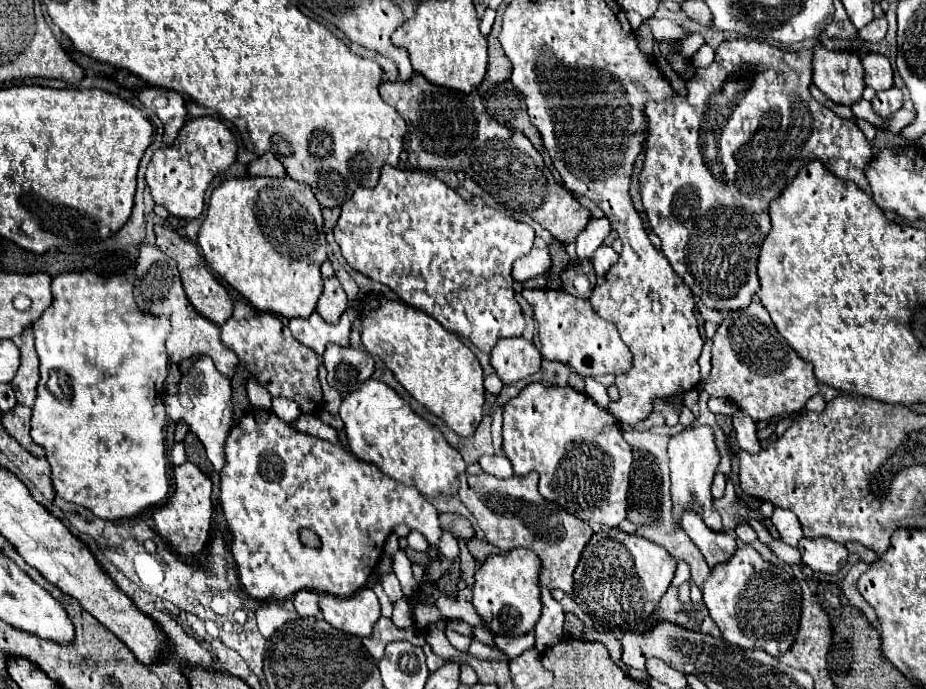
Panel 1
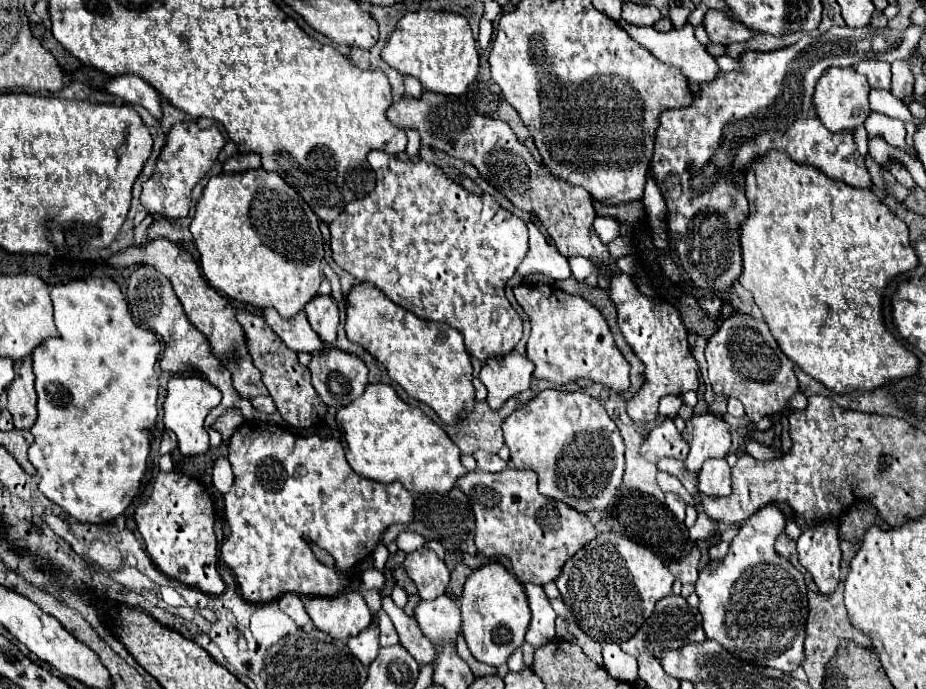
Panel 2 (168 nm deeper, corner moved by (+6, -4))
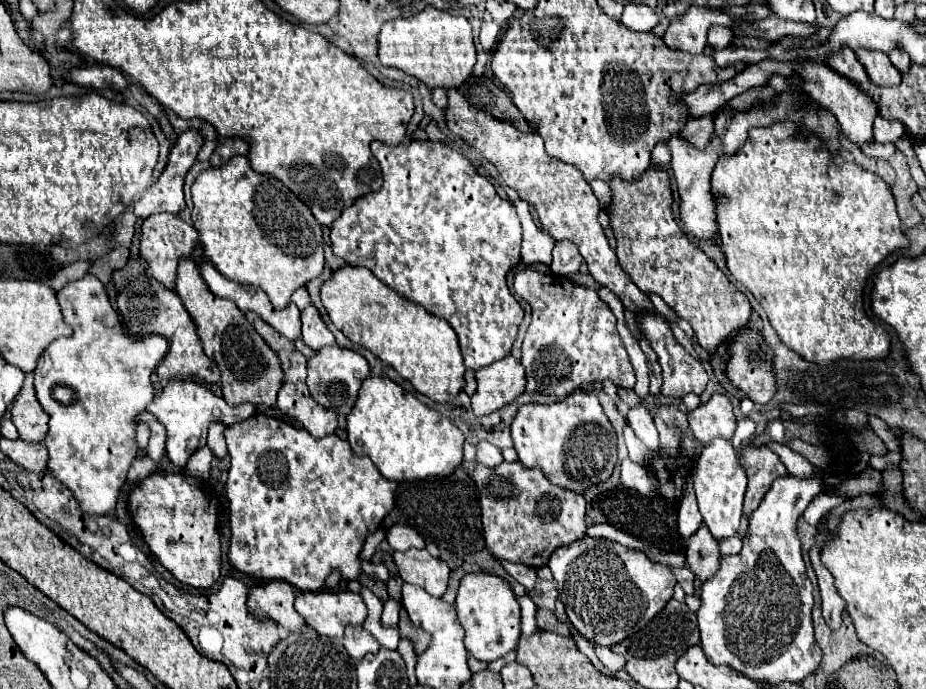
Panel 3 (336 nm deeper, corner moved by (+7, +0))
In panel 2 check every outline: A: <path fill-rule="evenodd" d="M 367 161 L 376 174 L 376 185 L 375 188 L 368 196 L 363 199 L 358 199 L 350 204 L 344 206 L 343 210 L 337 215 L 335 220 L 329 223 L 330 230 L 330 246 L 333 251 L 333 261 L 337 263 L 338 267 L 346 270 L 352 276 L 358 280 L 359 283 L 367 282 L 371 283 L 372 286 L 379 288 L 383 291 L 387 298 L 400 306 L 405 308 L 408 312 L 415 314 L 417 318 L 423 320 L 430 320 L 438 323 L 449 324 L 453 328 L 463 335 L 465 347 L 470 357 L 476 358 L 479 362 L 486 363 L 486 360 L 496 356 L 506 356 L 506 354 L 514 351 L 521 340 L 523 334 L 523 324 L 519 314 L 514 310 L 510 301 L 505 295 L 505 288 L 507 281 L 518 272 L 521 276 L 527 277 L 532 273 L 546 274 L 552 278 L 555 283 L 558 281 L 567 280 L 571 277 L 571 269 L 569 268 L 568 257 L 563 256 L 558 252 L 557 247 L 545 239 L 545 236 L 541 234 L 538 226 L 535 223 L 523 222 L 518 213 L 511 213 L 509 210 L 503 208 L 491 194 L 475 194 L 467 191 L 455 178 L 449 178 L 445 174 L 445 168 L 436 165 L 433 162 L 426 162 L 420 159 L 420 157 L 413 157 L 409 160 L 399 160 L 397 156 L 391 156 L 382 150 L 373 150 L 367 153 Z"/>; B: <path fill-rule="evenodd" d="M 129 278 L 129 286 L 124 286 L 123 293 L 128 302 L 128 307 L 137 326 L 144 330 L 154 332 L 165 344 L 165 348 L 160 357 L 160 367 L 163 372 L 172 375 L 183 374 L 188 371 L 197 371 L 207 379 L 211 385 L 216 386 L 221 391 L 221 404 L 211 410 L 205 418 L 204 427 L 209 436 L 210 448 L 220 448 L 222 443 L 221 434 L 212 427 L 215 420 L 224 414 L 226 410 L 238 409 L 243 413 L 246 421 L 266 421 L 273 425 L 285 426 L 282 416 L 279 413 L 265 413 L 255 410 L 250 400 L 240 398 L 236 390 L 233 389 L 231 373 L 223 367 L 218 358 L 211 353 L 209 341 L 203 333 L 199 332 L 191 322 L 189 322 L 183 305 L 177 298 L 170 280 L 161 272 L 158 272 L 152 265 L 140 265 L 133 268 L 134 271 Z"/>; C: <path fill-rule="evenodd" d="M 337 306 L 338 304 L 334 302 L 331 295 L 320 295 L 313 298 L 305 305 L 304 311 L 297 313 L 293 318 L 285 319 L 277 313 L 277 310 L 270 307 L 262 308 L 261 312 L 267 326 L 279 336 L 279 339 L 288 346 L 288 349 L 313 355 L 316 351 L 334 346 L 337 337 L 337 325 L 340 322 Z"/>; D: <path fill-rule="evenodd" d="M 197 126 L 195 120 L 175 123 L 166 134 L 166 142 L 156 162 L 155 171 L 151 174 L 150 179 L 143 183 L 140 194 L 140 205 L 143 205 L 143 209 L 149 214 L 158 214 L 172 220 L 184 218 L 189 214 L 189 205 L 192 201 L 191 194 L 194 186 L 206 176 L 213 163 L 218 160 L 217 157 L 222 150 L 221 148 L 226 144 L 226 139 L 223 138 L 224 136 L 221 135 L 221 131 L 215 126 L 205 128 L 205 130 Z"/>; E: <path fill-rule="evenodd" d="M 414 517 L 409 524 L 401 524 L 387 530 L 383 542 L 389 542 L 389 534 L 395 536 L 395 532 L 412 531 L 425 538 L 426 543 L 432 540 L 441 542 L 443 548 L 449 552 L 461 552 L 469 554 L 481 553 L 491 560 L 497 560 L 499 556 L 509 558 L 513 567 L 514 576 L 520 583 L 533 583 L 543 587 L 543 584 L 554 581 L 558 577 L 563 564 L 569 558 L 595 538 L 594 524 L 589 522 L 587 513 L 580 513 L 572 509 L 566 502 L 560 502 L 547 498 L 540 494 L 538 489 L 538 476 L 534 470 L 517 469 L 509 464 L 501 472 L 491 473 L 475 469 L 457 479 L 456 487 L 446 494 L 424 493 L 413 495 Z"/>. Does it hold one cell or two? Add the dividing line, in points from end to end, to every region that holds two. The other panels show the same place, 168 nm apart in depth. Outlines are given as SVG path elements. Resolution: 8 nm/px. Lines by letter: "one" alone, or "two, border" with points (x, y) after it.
A: two, border (526, 224), (527, 251), (518, 264), (518, 271)
B: one
C: two, border (304, 311), (308, 324), (322, 341), (324, 348)
D: one
E: two, border (456, 487), (463, 493), (470, 504), (475, 521), (473, 541), (478, 552)

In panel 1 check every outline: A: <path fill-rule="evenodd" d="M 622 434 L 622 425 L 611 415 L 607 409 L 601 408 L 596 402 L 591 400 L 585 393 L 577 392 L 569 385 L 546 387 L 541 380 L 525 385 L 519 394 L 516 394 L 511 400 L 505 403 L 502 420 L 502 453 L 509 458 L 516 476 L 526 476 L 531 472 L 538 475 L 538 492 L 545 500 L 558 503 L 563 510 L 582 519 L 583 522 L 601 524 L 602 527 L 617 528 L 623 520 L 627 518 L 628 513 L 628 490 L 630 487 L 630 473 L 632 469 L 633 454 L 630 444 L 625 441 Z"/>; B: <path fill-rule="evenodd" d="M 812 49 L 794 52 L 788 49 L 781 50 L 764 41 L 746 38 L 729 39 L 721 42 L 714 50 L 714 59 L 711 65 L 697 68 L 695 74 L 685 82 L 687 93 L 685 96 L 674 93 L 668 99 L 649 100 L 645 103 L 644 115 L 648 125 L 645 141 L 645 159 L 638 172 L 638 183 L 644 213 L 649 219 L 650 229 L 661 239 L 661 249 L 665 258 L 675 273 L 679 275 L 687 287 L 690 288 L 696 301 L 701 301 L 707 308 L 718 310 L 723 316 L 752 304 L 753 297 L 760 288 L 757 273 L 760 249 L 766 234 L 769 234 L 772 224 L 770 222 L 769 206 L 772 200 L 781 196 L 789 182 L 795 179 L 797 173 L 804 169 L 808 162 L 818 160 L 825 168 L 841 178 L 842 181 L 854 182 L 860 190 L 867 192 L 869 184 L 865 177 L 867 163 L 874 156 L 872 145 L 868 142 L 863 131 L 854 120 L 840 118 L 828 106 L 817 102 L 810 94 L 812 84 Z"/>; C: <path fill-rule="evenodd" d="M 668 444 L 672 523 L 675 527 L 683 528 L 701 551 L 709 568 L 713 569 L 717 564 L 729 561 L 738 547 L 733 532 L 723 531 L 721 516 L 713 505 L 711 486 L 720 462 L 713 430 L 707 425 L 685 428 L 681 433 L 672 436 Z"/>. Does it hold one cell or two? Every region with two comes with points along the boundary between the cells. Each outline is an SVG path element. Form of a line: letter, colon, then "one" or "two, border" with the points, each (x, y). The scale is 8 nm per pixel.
A: one
B: one
C: two, border (679, 525), (680, 519), (689, 510), (693, 510), (713, 531), (723, 532)

